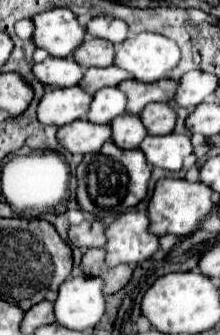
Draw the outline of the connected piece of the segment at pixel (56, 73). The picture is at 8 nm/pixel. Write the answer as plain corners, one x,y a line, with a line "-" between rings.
47,56
43,62
33,64
35,78
45,86
57,86
57,88
77,86
83,72
85,70
77,62
73,62
71,56
67,58

